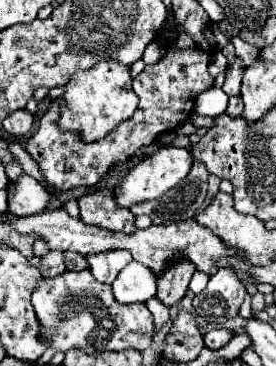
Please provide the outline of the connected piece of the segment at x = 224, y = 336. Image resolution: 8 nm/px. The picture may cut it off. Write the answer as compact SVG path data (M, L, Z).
M209 329L205 335L205 345L211 349L219 349L223 345L227 345L233 339L233 331L231 329Z

